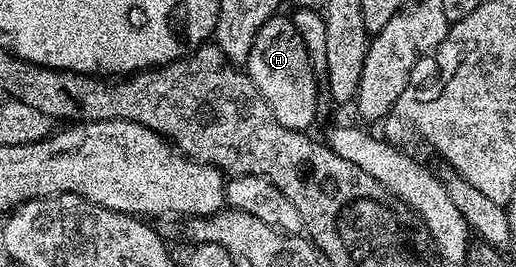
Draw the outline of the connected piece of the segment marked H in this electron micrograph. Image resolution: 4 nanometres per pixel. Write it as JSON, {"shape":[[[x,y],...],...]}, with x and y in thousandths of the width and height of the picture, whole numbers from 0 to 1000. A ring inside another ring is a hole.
{"shape":[[[535,60],[521,67],[502,105],[494,135],[494,165],[486,165],[486,195],[471,236],[483,292],[494,315],[494,330],[510,360],[517,404],[558,487],[597,491],[607,442],[616,438],[614,341],[616,281],[609,277],[595,180],[587,180],[587,150],[579,150],[579,120],[572,120],[572,90],[566,64]]]}

